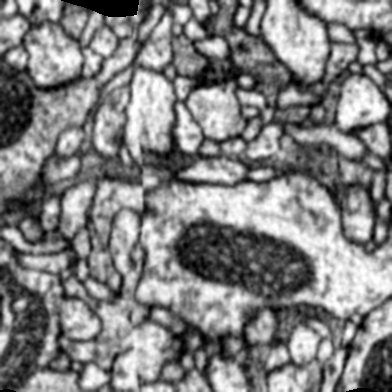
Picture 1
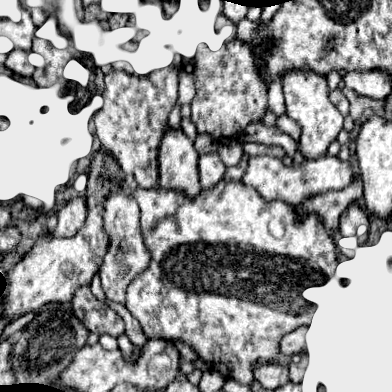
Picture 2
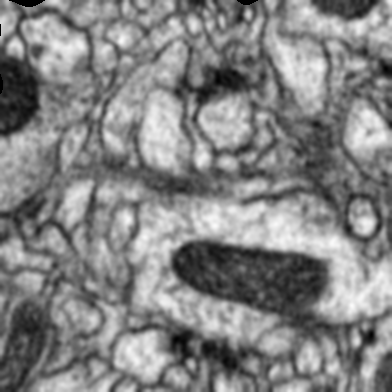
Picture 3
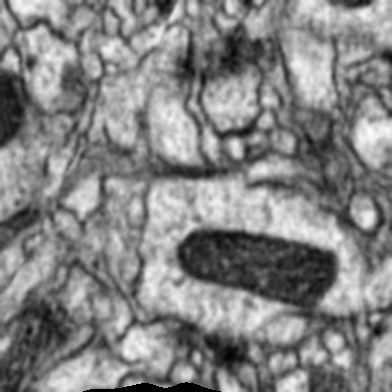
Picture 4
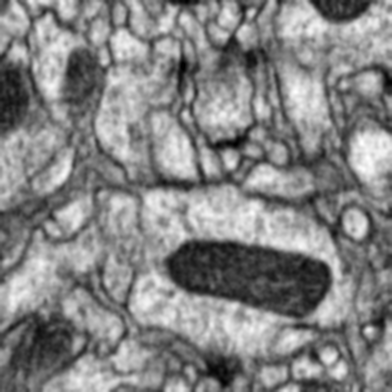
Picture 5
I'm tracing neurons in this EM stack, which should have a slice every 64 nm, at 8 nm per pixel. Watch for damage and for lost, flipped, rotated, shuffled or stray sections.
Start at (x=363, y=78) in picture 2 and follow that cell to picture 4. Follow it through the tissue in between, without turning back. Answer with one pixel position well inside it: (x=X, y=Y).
(x=383, y=64)

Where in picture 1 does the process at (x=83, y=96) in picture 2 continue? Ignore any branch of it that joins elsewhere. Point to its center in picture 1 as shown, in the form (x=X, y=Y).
(x=55, y=59)

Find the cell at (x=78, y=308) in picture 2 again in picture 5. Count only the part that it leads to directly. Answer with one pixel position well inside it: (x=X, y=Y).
(x=85, y=312)

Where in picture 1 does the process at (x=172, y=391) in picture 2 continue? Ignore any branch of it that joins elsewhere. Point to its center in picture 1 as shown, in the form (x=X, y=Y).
(x=173, y=373)

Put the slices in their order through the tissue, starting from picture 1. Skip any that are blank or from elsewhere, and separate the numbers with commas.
1, 3, 4, 5, 2

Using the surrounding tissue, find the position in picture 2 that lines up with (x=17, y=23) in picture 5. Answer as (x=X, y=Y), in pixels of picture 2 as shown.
(x=20, y=28)

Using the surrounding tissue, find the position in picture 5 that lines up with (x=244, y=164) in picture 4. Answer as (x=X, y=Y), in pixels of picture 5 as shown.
(x=236, y=175)

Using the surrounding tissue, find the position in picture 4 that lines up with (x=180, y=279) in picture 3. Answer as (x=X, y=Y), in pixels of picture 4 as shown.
(x=186, y=271)

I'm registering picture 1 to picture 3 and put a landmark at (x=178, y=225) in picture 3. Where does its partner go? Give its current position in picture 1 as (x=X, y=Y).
(x=177, y=210)

